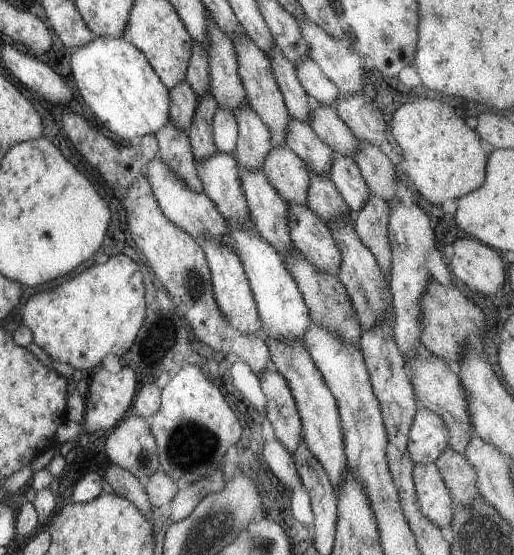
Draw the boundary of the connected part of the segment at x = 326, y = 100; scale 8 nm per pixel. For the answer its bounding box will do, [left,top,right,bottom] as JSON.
[295,57,340,106]

